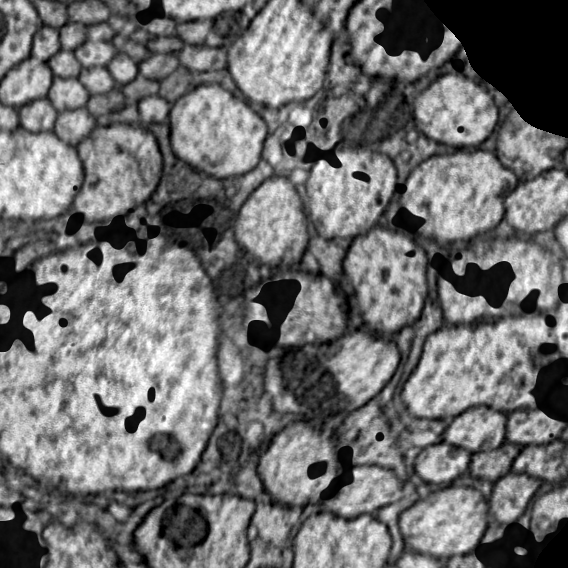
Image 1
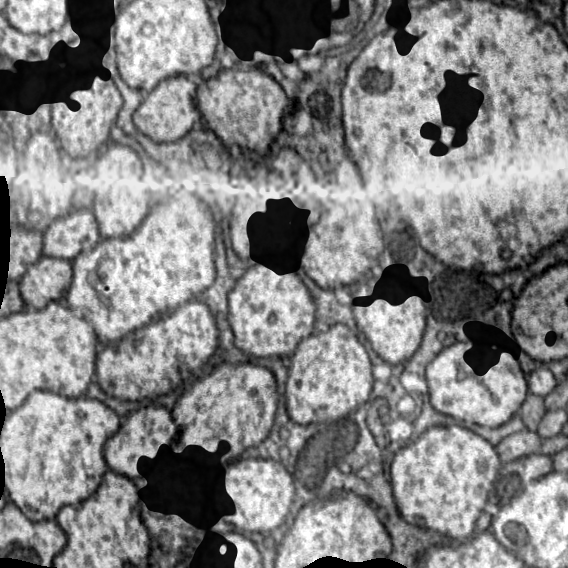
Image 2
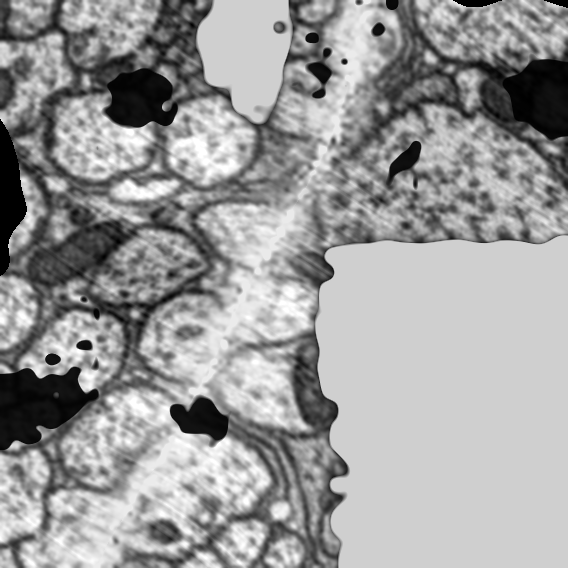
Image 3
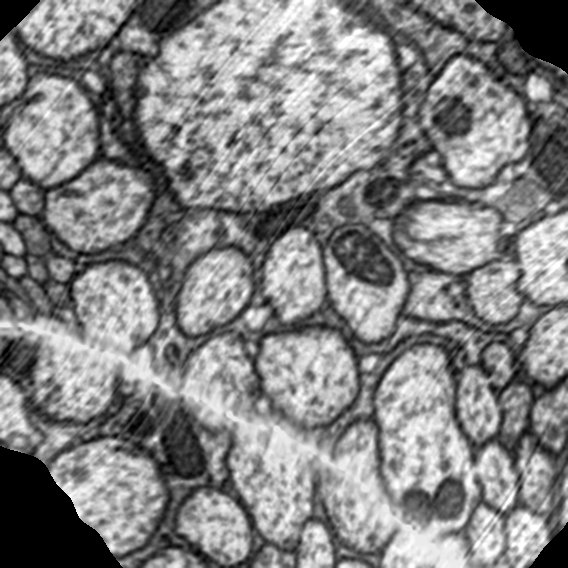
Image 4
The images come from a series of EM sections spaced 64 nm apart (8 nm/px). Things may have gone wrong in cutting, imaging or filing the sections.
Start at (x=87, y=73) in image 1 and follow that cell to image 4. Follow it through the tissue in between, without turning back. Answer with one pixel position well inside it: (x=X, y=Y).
(x=7, y=235)

